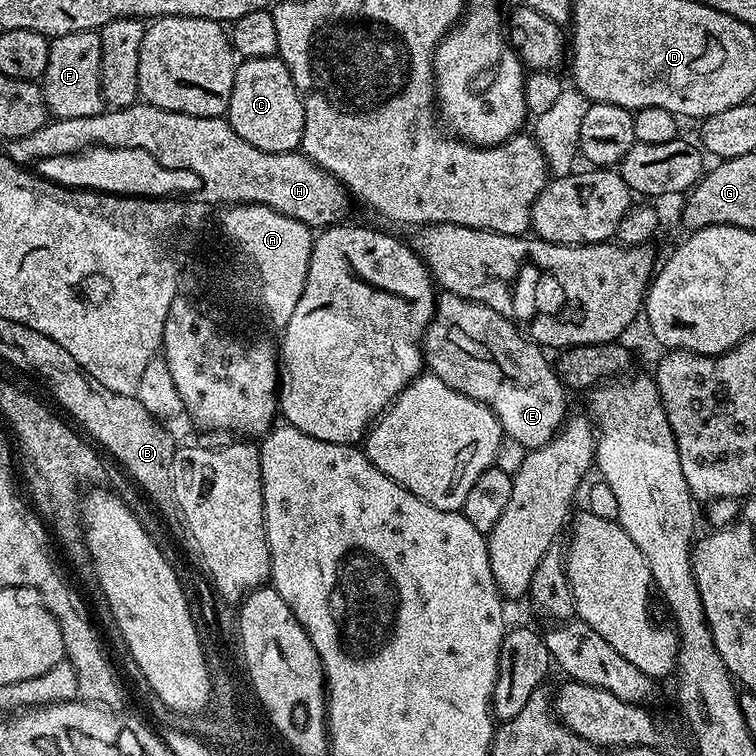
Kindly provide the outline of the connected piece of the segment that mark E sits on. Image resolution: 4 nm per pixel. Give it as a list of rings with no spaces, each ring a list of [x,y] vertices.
[[[444,292],[437,299],[436,312],[432,315],[428,329],[424,331],[422,347],[427,371],[442,378],[442,382],[458,390],[458,394],[466,394],[468,398],[486,405],[498,418],[500,429],[507,439],[522,442],[526,450],[531,450],[549,444],[560,431],[569,411],[568,404],[564,401],[566,388],[555,367],[544,357],[545,349],[528,339],[511,320],[490,310],[490,306],[482,306],[473,300]]]

